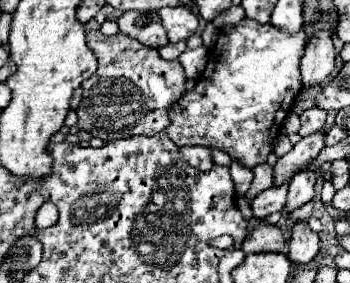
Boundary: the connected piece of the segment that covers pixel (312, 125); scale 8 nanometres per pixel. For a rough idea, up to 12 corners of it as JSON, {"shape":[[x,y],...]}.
{"shape":[[321,108],[301,112],[299,136],[323,130],[327,112]]}

